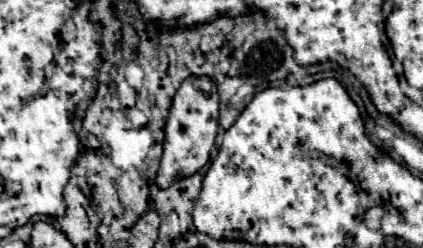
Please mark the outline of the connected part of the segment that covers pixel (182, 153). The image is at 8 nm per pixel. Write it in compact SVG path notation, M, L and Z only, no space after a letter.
M192 75L177 90L166 117L164 153L160 159L156 185L160 189L168 189L178 179L178 173L194 175L196 171L200 171L210 159L216 131L218 131L217 87L209 77Z

